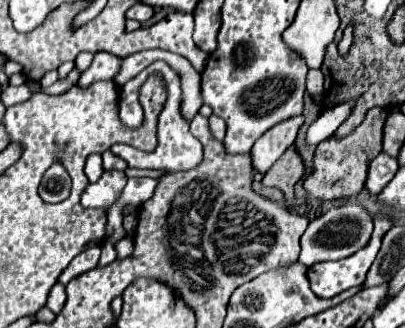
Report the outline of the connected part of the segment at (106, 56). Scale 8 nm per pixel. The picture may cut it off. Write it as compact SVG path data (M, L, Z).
M96 52L92 66L80 76L78 86L86 88L88 84L92 84L96 80L114 80L116 74L120 72L120 66L122 66L122 58L118 58L110 52Z

